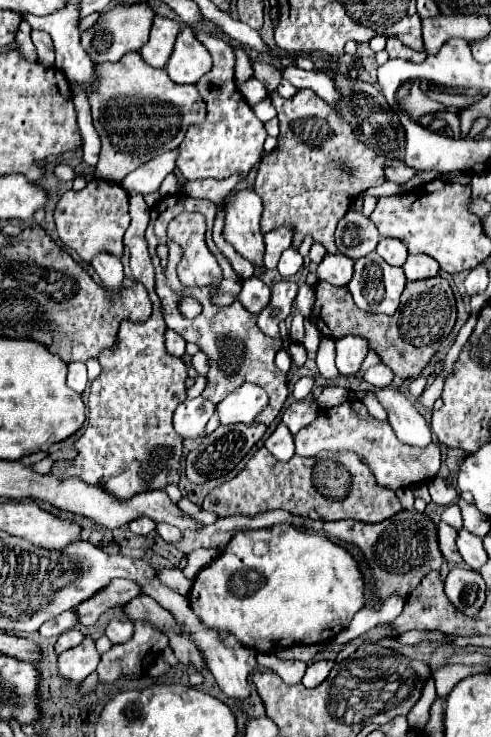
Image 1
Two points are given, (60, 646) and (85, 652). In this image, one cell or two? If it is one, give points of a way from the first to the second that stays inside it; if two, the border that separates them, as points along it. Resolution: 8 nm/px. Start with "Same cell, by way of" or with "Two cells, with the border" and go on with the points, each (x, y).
Two cells, with the border (58, 656), (79, 645), (86, 634)

